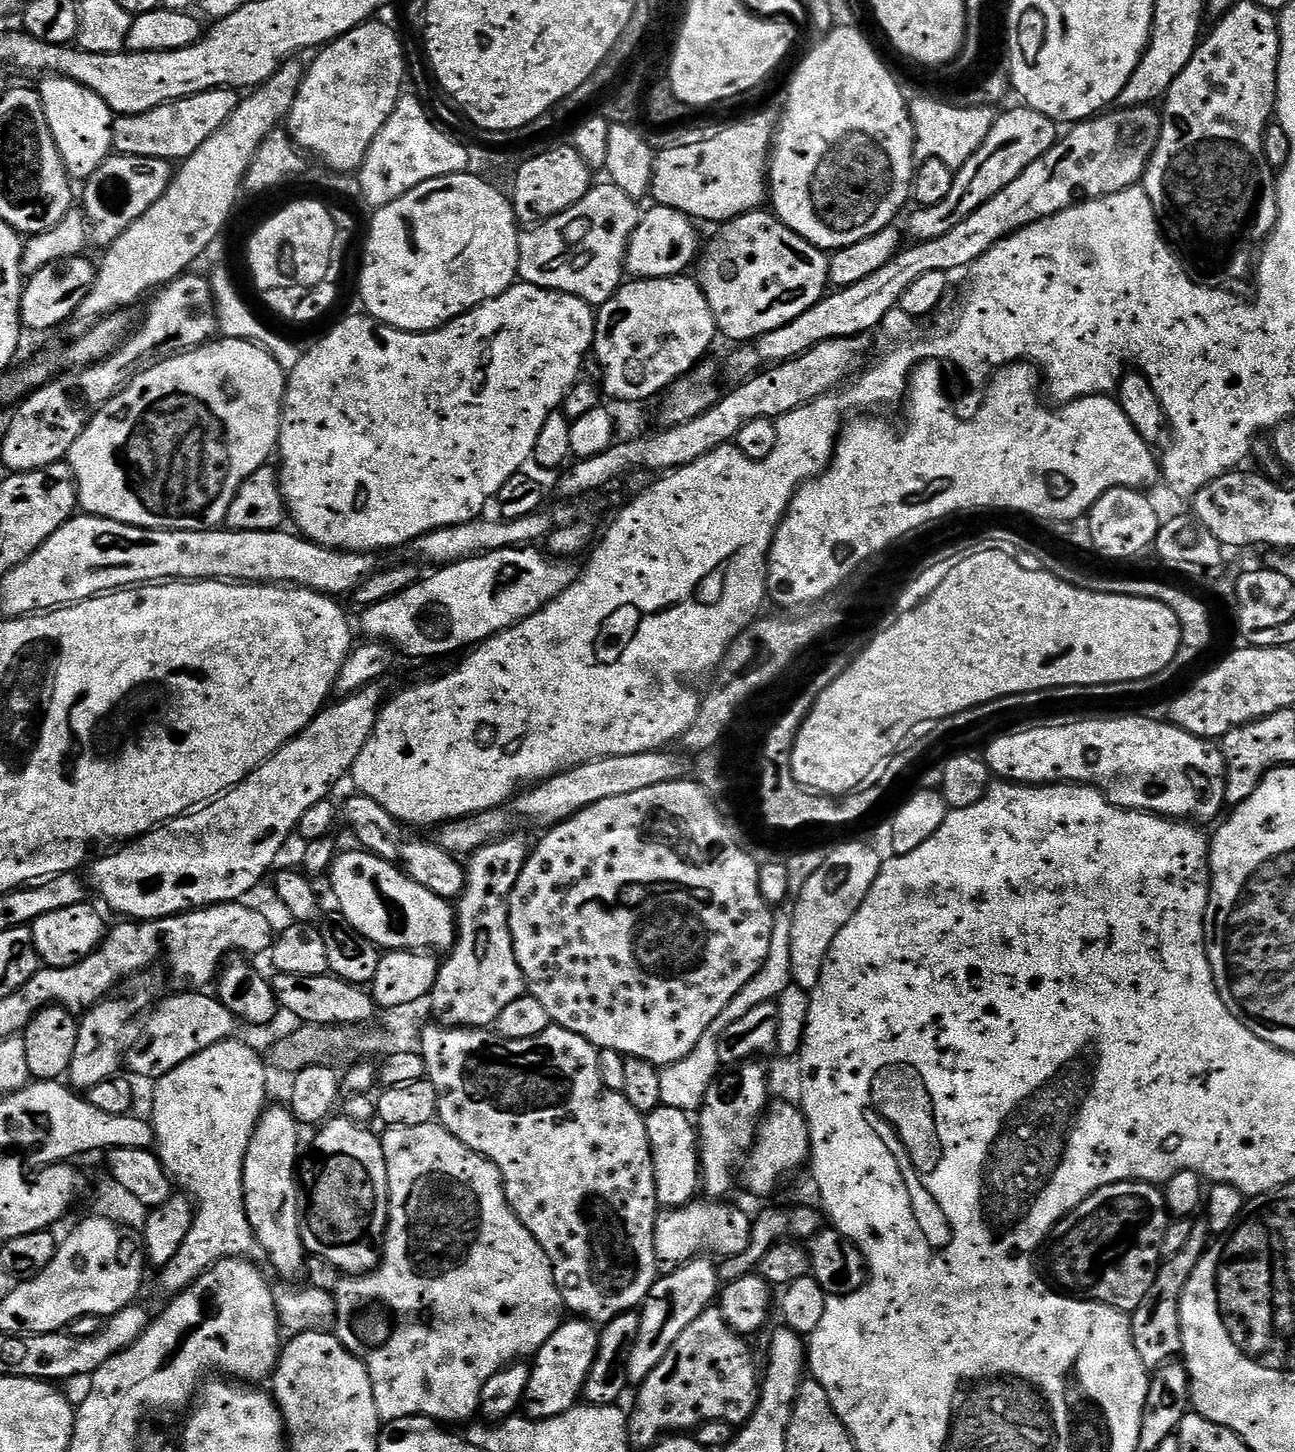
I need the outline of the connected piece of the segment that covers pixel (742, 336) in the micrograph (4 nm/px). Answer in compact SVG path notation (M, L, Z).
M757 210L754 212L743 212L742 215L735 216L732 220L723 221L717 228L720 229L717 230L716 237L705 248L703 245L702 251L699 253L698 265L700 264L700 276L698 275L698 283L702 294L706 294L706 302L710 302L710 310L714 314L716 331L721 337L725 336L728 340L736 340L735 342L757 340L759 336L766 334L770 330L778 330L782 326L794 322L794 318L798 318L798 314L806 314L806 310L810 310L810 306L817 304L829 291L829 257L826 255L825 249L815 248L813 244L806 242L806 238L802 238L794 230L787 228L771 211Z

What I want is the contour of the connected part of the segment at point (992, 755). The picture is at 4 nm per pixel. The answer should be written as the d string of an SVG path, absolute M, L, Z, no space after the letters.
M1148 714L1080 719L1084 718L1005 731L1008 732L1005 736L996 736L989 742L982 758L993 777L1004 782L1029 786L1051 786L1061 782L1083 784L1100 789L1118 808L1150 812L1153 816L1167 816L1185 822L1215 821L1221 815L1220 808L1225 807L1224 756L1213 741L1203 740L1201 736L1190 734L1163 719L1151 720Z

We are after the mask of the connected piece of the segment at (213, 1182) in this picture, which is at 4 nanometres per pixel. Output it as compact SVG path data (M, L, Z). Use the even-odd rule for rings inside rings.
M240 1038L223 1040L182 1062L170 1074L155 1081L156 1093L152 1096L152 1116L150 1123L156 1129L155 1151L160 1163L180 1184L185 1193L194 1201L196 1217L186 1242L174 1258L170 1258L167 1268L159 1269L160 1288L166 1292L189 1288L201 1272L210 1270L218 1262L230 1258L256 1258L261 1255L260 1243L256 1241L250 1218L246 1218L244 1205L244 1159L250 1146L250 1138L260 1122L260 1113L266 1107L268 1096L269 1069L260 1061L260 1056Z

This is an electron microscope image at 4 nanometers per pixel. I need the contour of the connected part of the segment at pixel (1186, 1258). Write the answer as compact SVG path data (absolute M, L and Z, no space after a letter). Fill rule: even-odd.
M1193 1223L1186 1247L1179 1254L1169 1256L1161 1263L1158 1274L1154 1278L1154 1286L1150 1286L1150 1291L1147 1292L1146 1298L1142 1298L1138 1310L1130 1313L1134 1350L1138 1350L1138 1358L1142 1358L1142 1366L1155 1370L1161 1368L1163 1364L1173 1363L1181 1355L1180 1299L1182 1290L1186 1282L1190 1282L1190 1274L1194 1274L1194 1266L1198 1266L1198 1262L1208 1251L1209 1243L1210 1233L1207 1223Z

